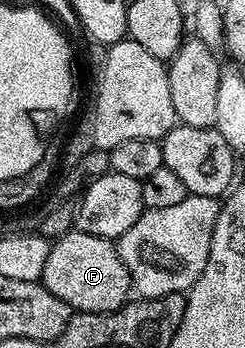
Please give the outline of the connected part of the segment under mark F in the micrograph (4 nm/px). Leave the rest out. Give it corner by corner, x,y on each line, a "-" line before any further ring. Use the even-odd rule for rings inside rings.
71,230
51,243
41,284
74,312
111,312
131,299
130,275
115,241

